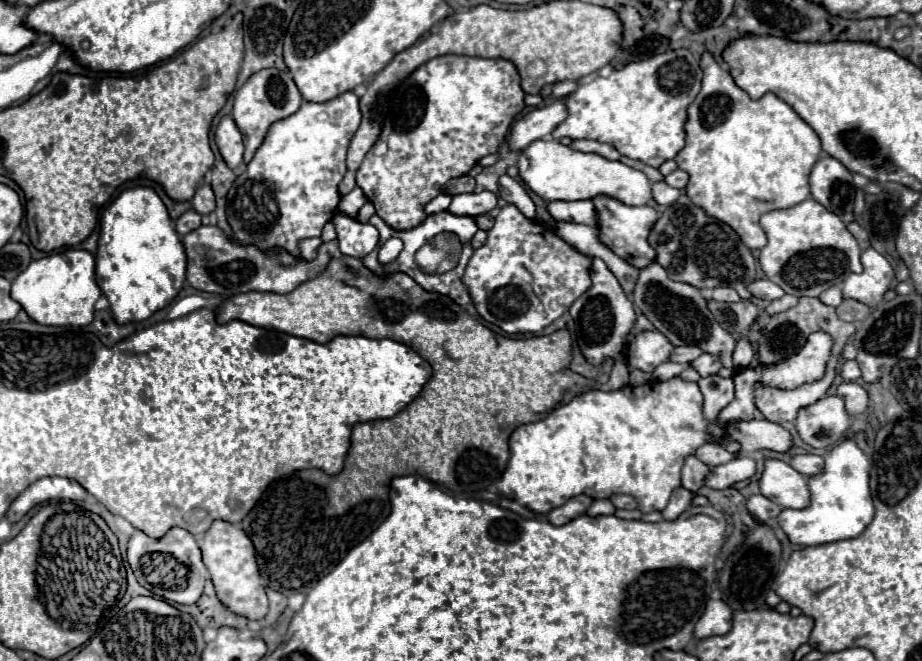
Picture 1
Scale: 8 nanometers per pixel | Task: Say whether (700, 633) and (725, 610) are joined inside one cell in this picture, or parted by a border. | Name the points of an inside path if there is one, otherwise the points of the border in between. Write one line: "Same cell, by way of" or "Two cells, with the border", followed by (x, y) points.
Same cell, by way of (713, 622)

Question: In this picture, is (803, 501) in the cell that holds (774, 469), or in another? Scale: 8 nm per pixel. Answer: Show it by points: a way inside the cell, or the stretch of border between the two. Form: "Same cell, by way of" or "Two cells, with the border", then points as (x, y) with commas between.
Same cell, by way of (793, 500)

